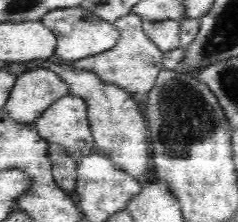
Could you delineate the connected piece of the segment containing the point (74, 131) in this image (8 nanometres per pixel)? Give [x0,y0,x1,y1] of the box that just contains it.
[33,94,97,162]

